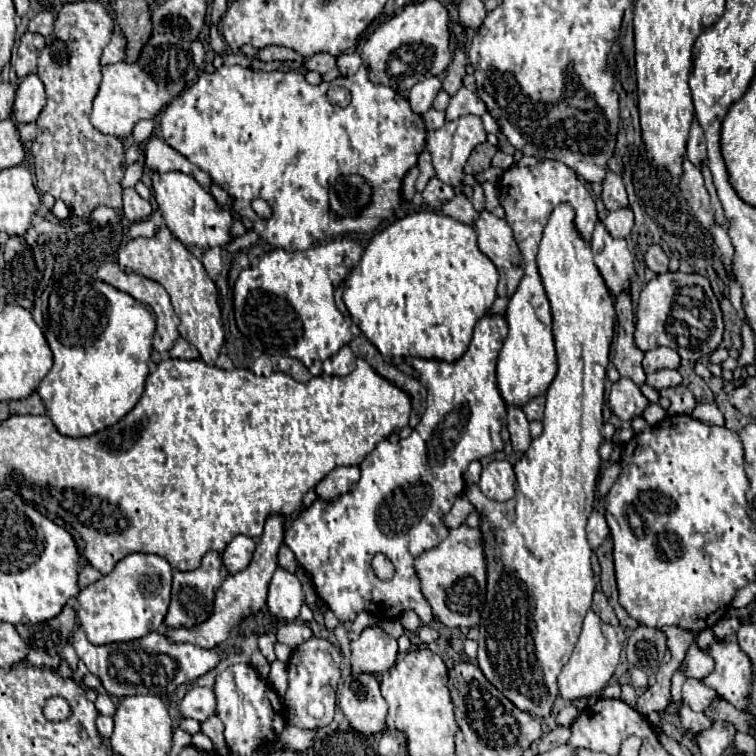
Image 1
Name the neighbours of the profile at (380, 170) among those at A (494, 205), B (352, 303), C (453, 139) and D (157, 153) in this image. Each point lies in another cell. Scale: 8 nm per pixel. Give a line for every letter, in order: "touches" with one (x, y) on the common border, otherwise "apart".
A: apart
B: touches (391, 220)
C: touches (425, 140)
D: touches (186, 157)

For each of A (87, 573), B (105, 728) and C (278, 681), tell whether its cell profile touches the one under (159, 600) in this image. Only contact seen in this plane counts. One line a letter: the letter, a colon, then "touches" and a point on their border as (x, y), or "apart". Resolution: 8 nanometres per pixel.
A: touches (91, 583)
B: apart
C: apart

